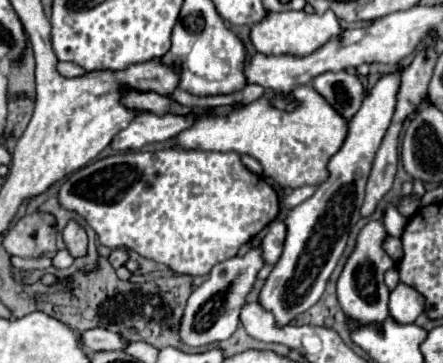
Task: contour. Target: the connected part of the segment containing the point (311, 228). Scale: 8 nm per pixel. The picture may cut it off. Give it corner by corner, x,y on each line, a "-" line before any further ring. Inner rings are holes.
394,70
378,78
374,88
362,100
360,110
352,116
346,142
328,164
330,180
320,184
314,196
292,208
284,220
288,226
284,252
260,292
260,304
276,316
278,324
288,324
320,300
324,286
346,248
348,232
360,220
360,206
364,202
364,188
370,176
372,160
396,112
400,72
402,70

